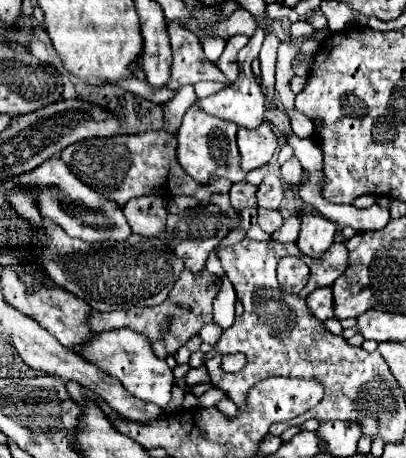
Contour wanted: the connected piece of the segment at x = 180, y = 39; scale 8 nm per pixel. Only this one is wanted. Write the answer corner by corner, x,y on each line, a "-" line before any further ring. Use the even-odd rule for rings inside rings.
173,22
168,25
174,62
172,62
172,78
168,82
168,88
178,90
186,84
196,84
200,80
220,80
222,74
216,64
212,64
204,52
202,46
196,40
196,34
190,32
184,26
178,26

